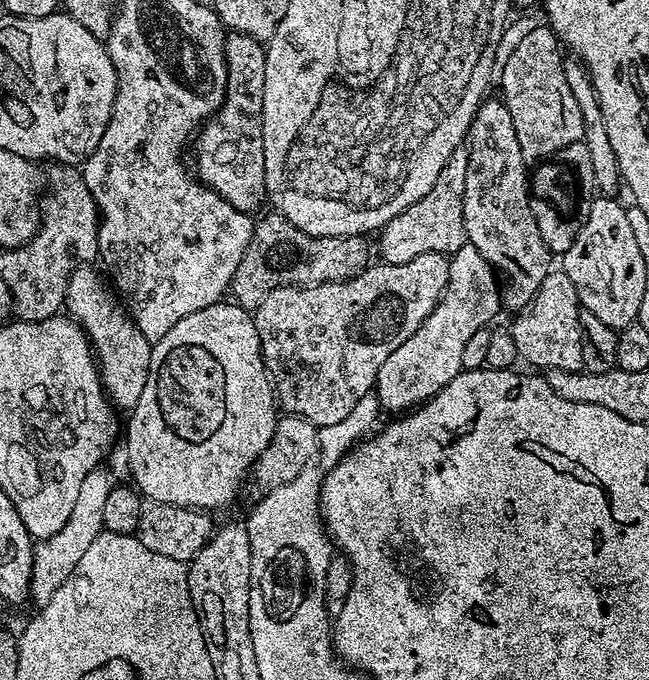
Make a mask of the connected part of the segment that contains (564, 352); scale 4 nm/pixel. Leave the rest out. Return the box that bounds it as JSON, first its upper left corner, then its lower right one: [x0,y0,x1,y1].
[510,270,583,372]

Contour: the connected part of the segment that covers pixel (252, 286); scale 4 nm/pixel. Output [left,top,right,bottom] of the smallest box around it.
[230,210,369,309]

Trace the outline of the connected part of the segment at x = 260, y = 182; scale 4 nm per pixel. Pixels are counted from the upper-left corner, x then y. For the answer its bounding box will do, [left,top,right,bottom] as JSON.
[194,32,268,214]

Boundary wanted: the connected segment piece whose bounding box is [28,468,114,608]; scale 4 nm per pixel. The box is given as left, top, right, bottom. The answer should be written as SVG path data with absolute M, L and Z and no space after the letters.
M95 468L90 474L83 479L82 487L78 492L78 502L75 503L74 510L71 511L70 518L67 519L66 526L58 533L52 534L50 538L37 541L33 545L32 558L31 558L31 584L28 587L29 601L35 603L35 607L44 607L49 598L54 596L55 590L61 586L62 582L70 576L74 570L74 566L78 564L78 561L84 554L86 554L87 547L90 543L94 542L94 538L100 535L103 531L103 518L102 511L104 509L104 503L114 487L114 480L103 468Z

